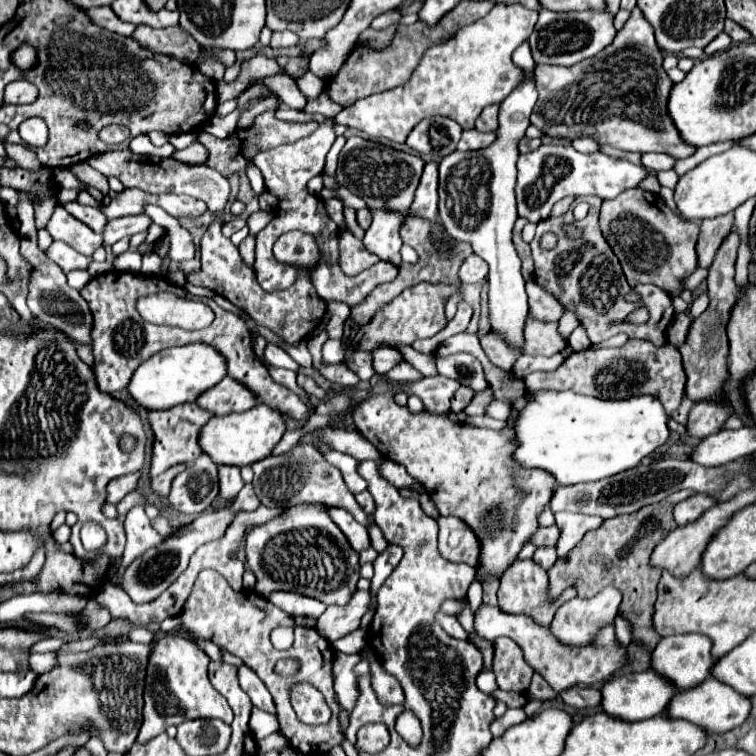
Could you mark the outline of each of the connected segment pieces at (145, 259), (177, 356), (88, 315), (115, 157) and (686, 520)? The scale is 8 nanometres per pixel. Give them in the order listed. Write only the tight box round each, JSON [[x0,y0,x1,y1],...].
[[140,250,160,276],[128,344,228,410],[16,192,92,344],[88,150,230,212],[674,494,716,526]]

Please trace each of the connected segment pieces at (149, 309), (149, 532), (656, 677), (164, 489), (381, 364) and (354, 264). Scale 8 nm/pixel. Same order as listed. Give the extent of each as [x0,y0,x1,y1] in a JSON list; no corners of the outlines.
[[136,292,214,330],[112,506,162,584],[602,670,678,722],[152,464,186,496],[374,348,404,374],[340,232,378,276]]

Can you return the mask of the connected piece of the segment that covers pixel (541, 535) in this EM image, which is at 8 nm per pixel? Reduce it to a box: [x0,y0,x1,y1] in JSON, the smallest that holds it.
[532,526,560,546]

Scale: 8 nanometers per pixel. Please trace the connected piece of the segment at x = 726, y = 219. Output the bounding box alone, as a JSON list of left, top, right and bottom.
[698,214,734,268]

